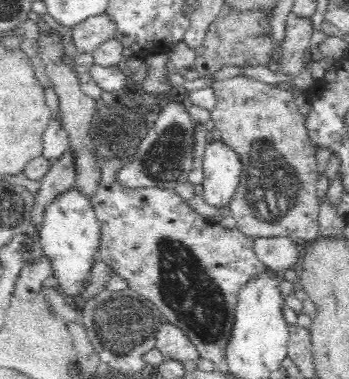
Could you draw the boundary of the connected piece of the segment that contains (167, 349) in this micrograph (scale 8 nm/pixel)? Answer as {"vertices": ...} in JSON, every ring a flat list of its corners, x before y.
{"vertices":[[164,323,158,328,155,347,167,359,174,359,180,362,186,360,196,361,199,357,197,348,186,337,186,334,170,323]]}

